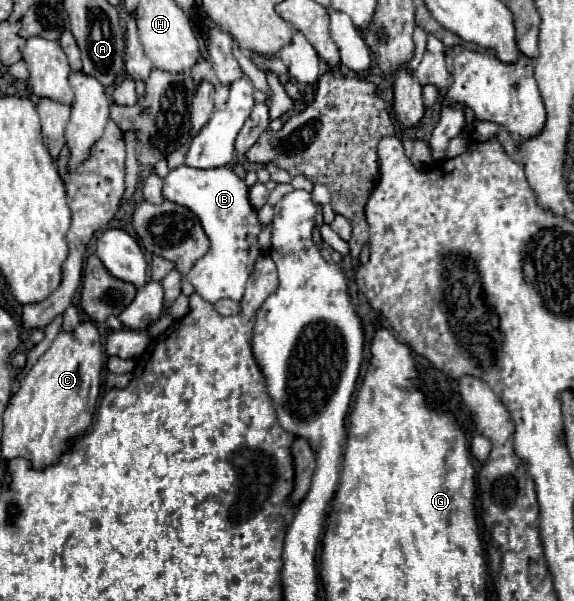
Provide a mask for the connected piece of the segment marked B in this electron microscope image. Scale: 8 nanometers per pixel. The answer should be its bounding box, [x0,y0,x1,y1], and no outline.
[163,164,263,304]

